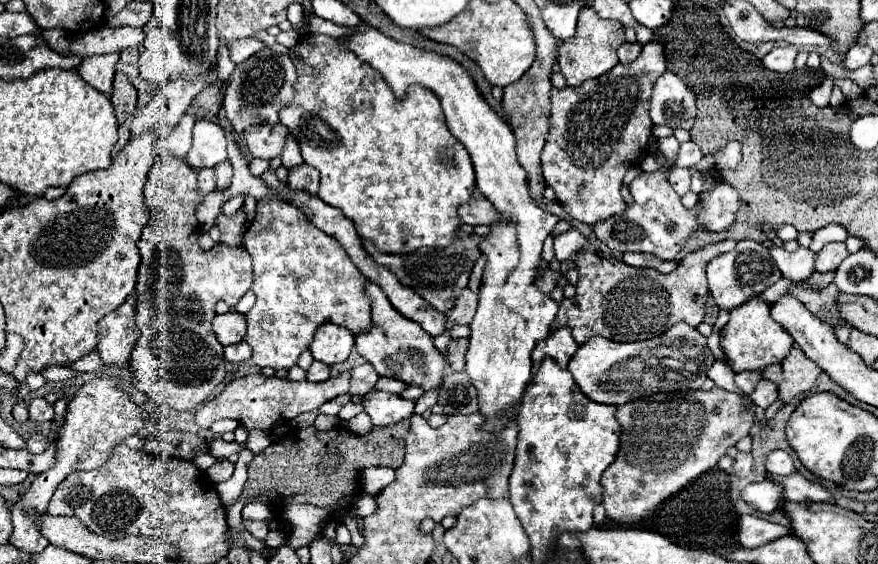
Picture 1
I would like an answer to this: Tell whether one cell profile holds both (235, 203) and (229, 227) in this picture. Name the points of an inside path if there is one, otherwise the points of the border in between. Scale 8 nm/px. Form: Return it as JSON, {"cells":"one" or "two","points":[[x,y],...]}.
{"cells":"two","points":[[221,213],[233,216],[234,214],[236,214],[236,212],[239,212],[241,209],[243,209]]}

